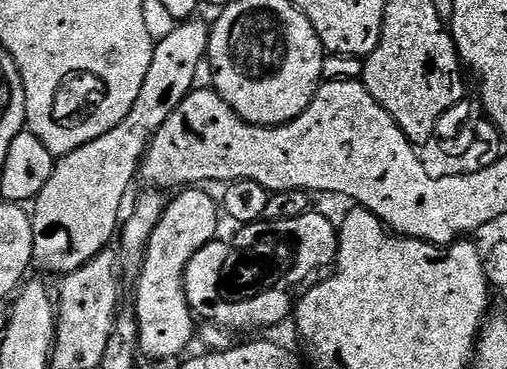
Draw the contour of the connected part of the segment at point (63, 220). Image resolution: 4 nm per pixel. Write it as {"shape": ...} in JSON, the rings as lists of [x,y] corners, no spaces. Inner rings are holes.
{"shape":[[[198,21],[179,22],[172,28],[171,34],[155,41],[152,64],[148,68],[148,76],[144,76],[140,96],[136,96],[136,104],[132,104],[128,116],[124,116],[124,120],[120,120],[116,128],[104,132],[104,136],[96,136],[96,140],[61,155],[55,161],[52,176],[34,199],[30,214],[34,233],[33,261],[38,266],[42,265],[44,269],[58,274],[57,276],[65,276],[88,264],[88,260],[96,257],[101,250],[107,249],[113,243],[110,242],[113,238],[115,241],[120,230],[120,219],[124,214],[122,201],[125,200],[134,178],[136,182],[139,177],[142,157],[146,154],[154,133],[164,124],[164,120],[168,120],[168,116],[172,116],[172,112],[176,112],[176,108],[180,108],[191,90],[195,89],[198,69],[207,61],[211,27]]]}

